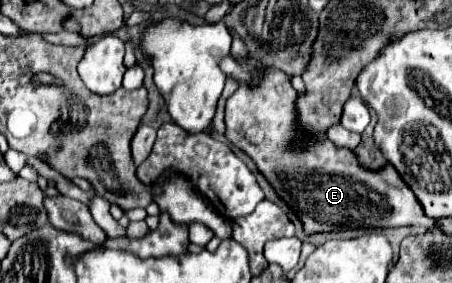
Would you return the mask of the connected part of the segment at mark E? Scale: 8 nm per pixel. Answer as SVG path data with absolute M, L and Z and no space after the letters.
M266 67L266 77L262 77L262 81L254 85L254 89L242 89L240 85L226 101L226 137L238 149L242 149L246 155L254 159L254 163L264 173L264 177L270 181L270 185L278 191L278 195L286 199L290 207L296 209L300 221L304 223L306 233L344 231L344 229L358 229L358 227L368 227L368 229L406 227L406 225L424 225L428 229L436 227L436 221L424 215L416 195L402 181L402 177L396 173L392 165L386 165L378 173L366 171L358 165L356 155L350 149L336 149L328 139L308 141L302 153L294 153L292 151L292 143L296 141L294 101L296 101L296 91L290 85L290 77L276 67Z

